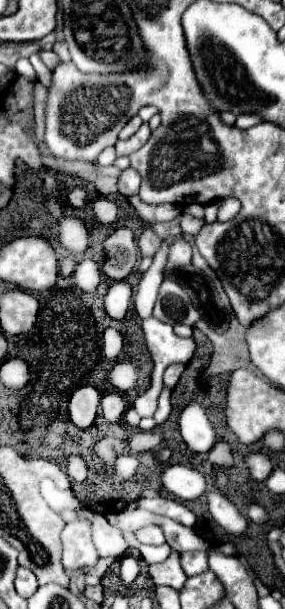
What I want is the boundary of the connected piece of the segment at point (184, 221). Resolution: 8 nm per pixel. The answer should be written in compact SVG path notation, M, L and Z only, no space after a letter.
M183 215L183 217L181 217L181 229L183 229L185 235L193 235L193 237L195 237L195 235L201 231L203 225L205 225L203 219L195 219L195 217L191 217L191 215Z

